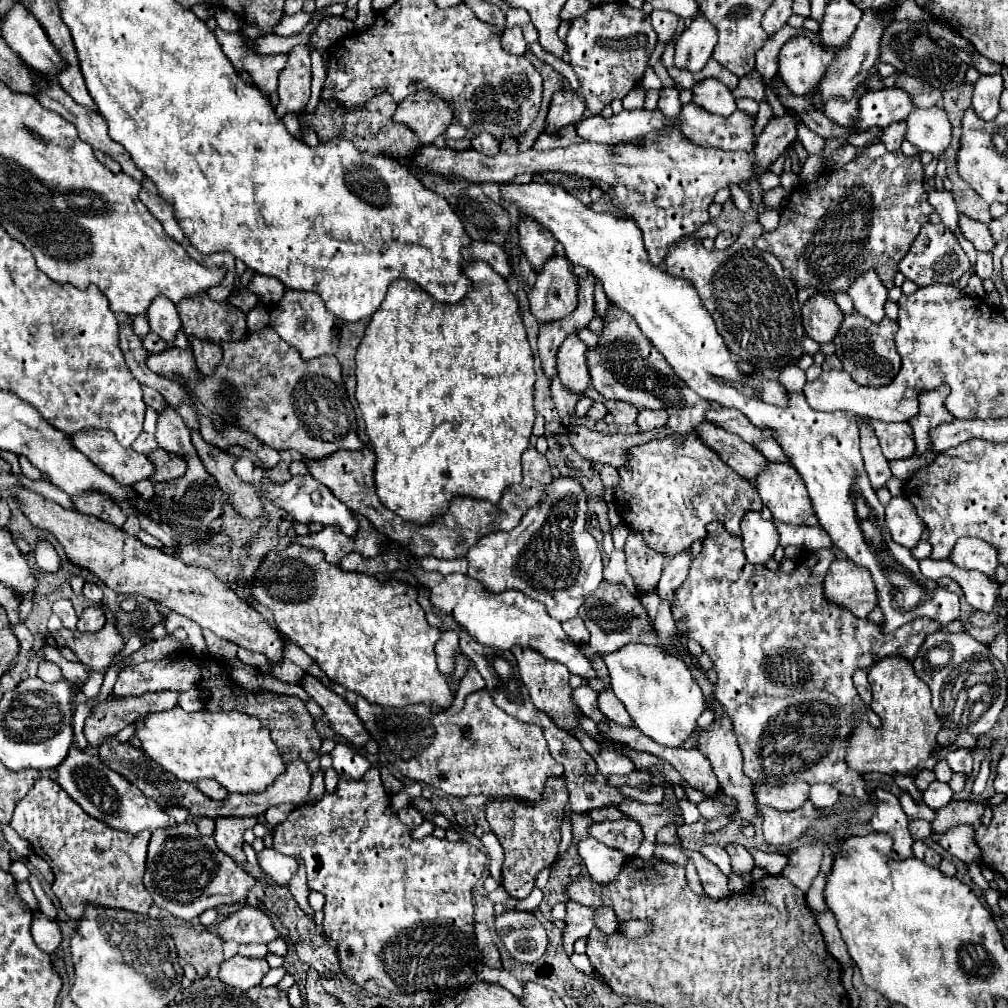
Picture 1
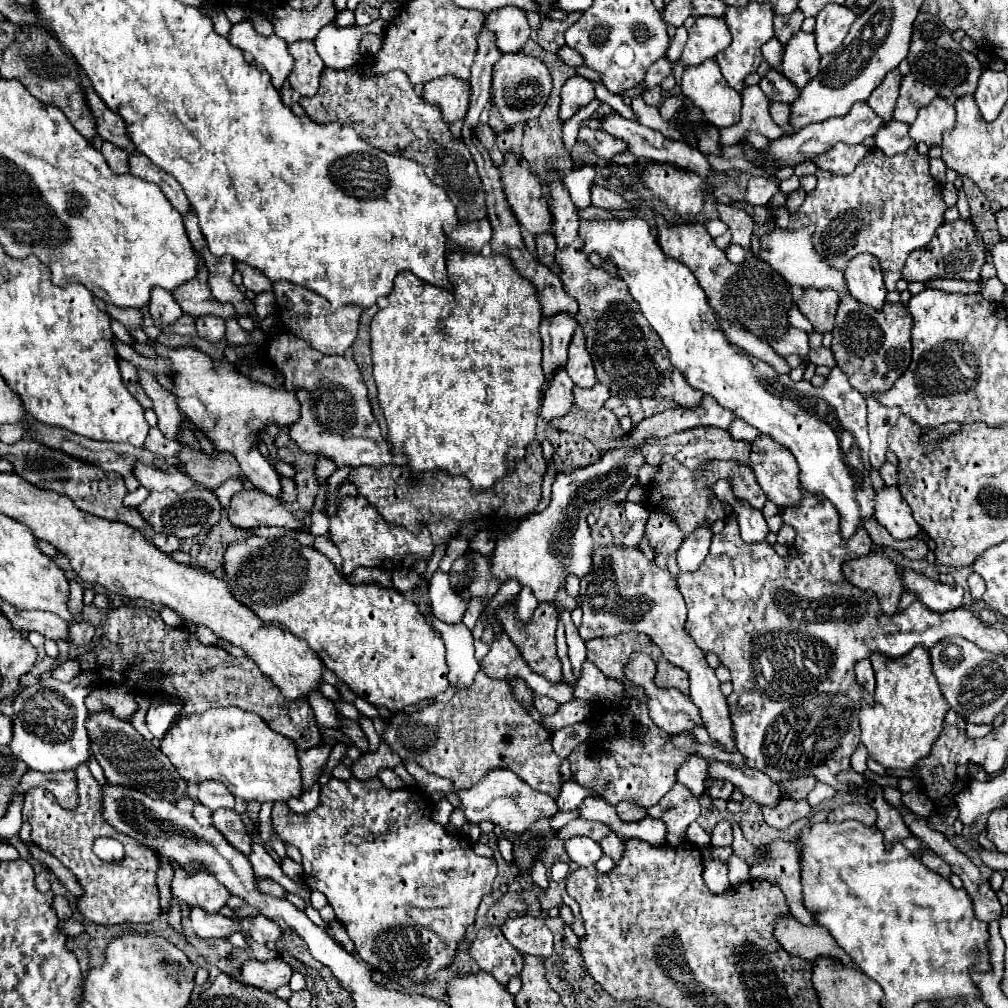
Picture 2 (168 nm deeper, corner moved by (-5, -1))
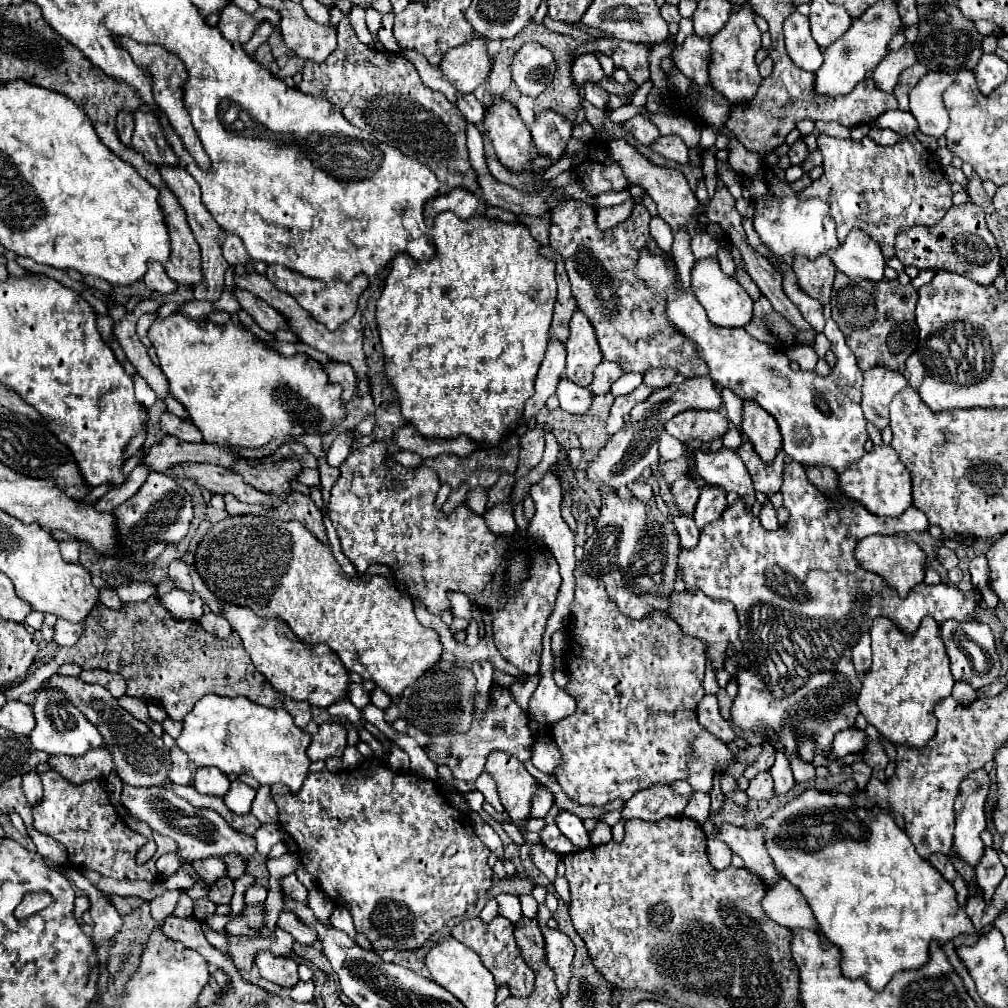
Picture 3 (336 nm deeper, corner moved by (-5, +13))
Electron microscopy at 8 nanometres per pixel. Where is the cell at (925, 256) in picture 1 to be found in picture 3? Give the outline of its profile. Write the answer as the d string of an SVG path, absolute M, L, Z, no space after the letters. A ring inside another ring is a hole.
M966 202L962 206L952 206L946 216L934 226L914 226L914 230L906 230L896 238L896 258L902 264L916 266L918 270L934 268L958 272L974 282L988 286L994 282L996 274L1000 274L1000 254L994 242L994 236L986 228L982 208Z

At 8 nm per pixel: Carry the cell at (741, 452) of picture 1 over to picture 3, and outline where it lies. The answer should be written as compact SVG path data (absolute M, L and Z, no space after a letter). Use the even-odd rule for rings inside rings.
M688 410L684 414L676 414L676 418L666 422L666 432L680 442L700 440L702 444L710 444L716 438L722 438L728 430L728 418L724 412L706 412L706 410Z

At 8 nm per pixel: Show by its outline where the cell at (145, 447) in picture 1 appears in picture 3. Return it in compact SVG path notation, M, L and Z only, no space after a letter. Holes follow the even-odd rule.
M164 412L160 416L160 428L162 428L162 432L172 434L172 436L176 436L180 440L186 440L186 442L200 442L202 440L200 430L196 430L196 426L192 422L182 420L182 418L178 418L170 412Z

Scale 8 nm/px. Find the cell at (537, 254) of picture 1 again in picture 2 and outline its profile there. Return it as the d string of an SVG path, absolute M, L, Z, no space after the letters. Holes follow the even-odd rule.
M504 154L500 174L508 202L522 228L530 230L532 234L550 230L552 214L548 210L548 202L542 192L542 182L528 168L528 164L524 164L520 156Z

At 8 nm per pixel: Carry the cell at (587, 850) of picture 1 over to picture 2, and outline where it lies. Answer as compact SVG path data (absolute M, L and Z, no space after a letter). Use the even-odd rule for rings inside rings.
M574 836L566 840L564 846L566 846L566 854L570 856L570 860L578 866L592 866L602 856L602 848L598 846L598 842L586 836Z

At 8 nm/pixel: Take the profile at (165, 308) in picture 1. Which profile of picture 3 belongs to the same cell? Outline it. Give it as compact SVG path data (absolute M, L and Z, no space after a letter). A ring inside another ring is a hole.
M150 262L148 264L148 272L144 276L144 282L146 282L148 288L156 290L158 294L172 294L178 288L178 284L168 278L164 266L158 264L158 262Z

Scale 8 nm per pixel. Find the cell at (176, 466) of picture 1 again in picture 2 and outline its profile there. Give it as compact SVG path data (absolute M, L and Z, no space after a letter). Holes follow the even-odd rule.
M182 446L178 464L184 474L192 476L192 480L196 480L198 484L204 484L206 490L216 490L230 478L238 478L242 484L248 482L244 472L240 472L240 466L236 464L234 456L230 454L218 454L216 458L210 458L204 452L196 452L188 446Z

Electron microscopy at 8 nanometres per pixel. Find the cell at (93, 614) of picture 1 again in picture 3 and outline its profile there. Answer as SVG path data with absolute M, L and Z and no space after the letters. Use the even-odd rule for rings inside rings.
M58 620L54 626L54 640L60 646L72 646L78 642L80 634L84 630L84 624L74 624L68 620Z

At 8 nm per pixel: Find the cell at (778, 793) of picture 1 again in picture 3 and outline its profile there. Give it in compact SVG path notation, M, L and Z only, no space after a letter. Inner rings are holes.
M578 566L574 570L574 576L576 576L576 596L574 596L574 604L572 604L572 622L570 622L570 652L566 656L566 670L568 670L568 678L570 678L570 684L568 684L568 692L576 698L578 706L576 706L576 712L556 724L552 724L552 734L554 734L554 742L556 746L560 748L562 752L562 758L564 762L556 768L554 776L558 780L558 784L562 786L562 790L566 792L566 796L578 804L592 804L592 806L604 806L608 800L614 800L614 798L622 798L622 800L630 800L636 792L640 790L646 790L650 786L656 786L656 784L670 784L674 780L686 780L694 790L700 790L700 792L710 792L712 788L712 780L716 776L716 772L724 772L730 764L736 762L736 756L734 752L724 744L720 742L720 738L714 738L714 734L710 734L708 730L704 730L704 726L700 726L696 722L696 716L692 714L696 702L702 700L704 696L704 688L702 688L702 680L704 680L704 664L706 664L706 656L704 656L704 644L694 638L694 636L686 636L682 632L682 628L672 620L668 618L666 614L650 614L648 618L644 620L632 620L624 614L620 614L620 610L616 608L616 604L606 596L604 592L604 582L600 582L598 578L592 578L584 572L582 566Z

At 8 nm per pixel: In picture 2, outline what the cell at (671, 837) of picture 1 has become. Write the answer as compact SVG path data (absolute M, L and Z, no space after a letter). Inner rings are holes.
M676 784L658 804L646 808L646 814L666 822L668 844L680 844L686 838L686 828L698 818L700 804L686 786Z

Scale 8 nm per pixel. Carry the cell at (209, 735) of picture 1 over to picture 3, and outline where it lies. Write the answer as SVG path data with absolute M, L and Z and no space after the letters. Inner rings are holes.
M208 694L200 698L200 702L196 702L192 712L184 718L182 732L176 738L176 746L182 752L186 752L190 762L194 762L196 766L216 766L224 774L236 774L236 776L250 774L252 778L256 778L260 784L266 786L280 782L290 786L292 792L300 790L300 786L308 776L308 766L310 766L310 760L306 756L308 742L310 736L294 726L292 716L286 710L264 708L260 704L254 704L248 698L224 698L216 694Z

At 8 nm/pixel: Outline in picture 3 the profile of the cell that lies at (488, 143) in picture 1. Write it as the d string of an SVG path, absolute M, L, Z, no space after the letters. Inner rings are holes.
M458 94L458 104L464 118L474 124L482 132L482 120L484 120L484 106L476 100L474 94Z

